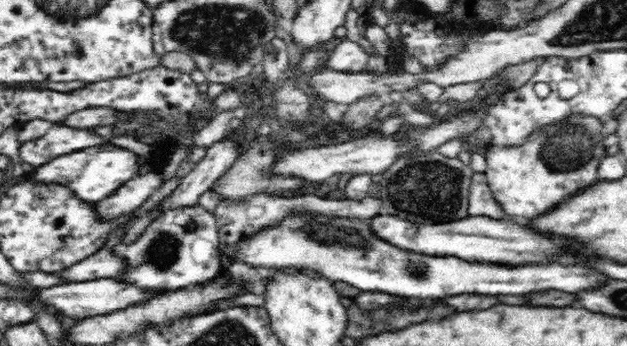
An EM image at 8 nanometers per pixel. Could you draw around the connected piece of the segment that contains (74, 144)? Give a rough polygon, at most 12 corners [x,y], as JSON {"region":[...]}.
{"region":[[53,126],[20,146],[21,160],[36,167],[103,138],[89,130]]}

